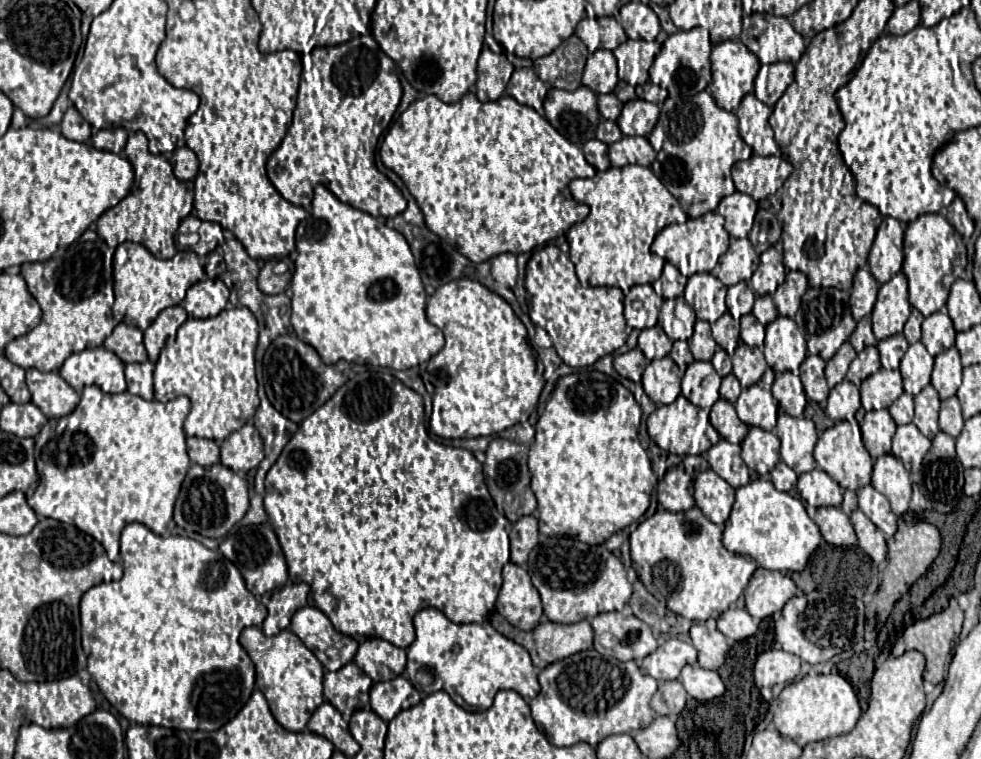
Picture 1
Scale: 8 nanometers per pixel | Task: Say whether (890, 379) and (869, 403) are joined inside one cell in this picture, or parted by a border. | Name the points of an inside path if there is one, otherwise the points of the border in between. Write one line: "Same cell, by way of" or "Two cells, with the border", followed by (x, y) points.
Same cell, by way of (876, 382), (867, 402)

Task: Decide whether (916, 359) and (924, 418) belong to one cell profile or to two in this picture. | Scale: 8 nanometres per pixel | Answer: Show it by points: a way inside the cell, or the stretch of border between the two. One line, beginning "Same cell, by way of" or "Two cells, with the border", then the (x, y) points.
Two cells, with the border (914, 397), (917, 394), (919, 394), (919, 392), (921, 392), (921, 390), (923, 390), (925, 386), (928, 386), (931, 383)

